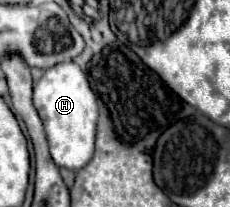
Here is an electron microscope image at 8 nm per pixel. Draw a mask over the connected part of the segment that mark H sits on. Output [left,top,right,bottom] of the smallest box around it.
[34,61,98,171]

